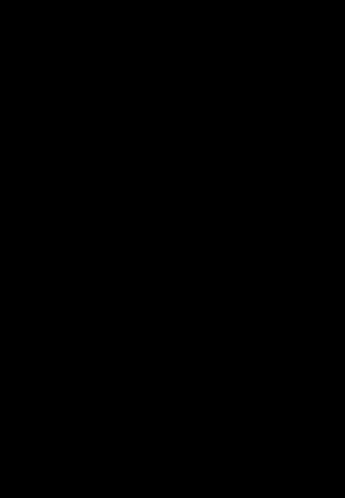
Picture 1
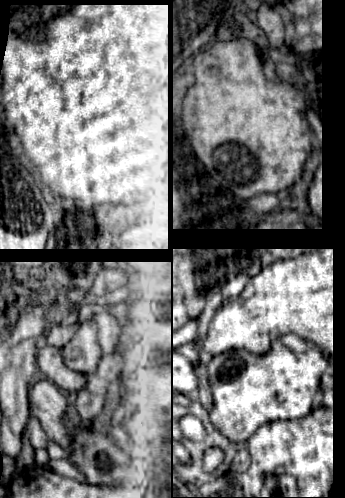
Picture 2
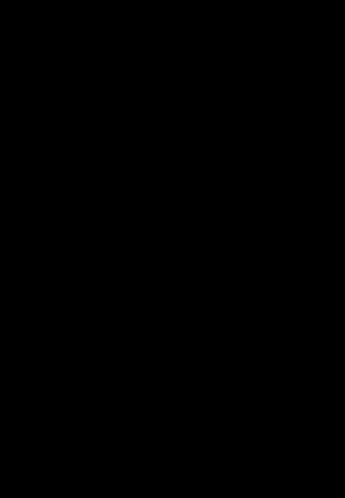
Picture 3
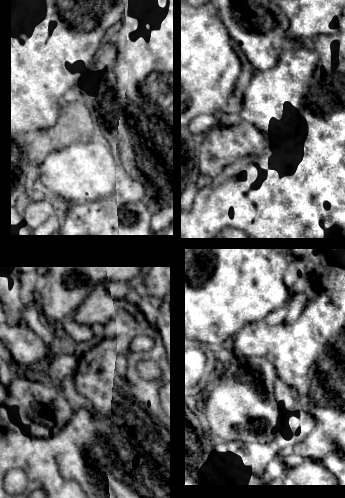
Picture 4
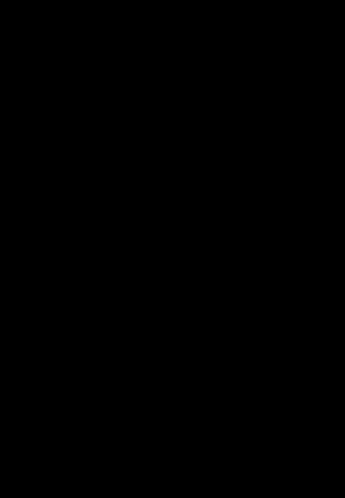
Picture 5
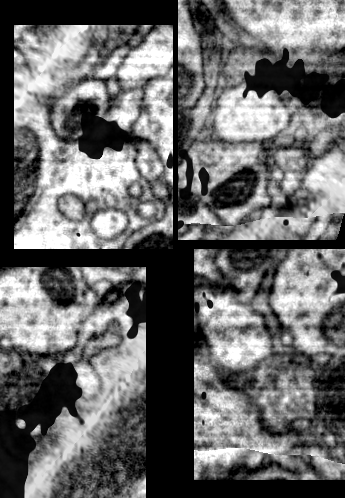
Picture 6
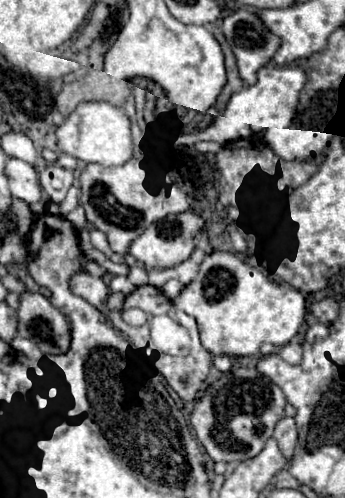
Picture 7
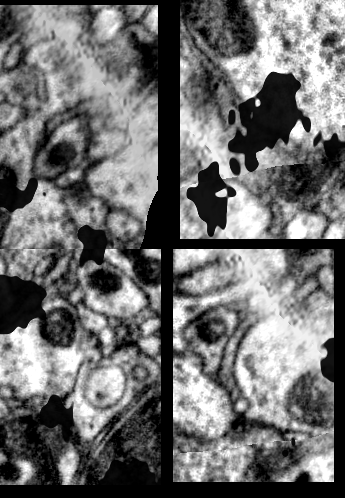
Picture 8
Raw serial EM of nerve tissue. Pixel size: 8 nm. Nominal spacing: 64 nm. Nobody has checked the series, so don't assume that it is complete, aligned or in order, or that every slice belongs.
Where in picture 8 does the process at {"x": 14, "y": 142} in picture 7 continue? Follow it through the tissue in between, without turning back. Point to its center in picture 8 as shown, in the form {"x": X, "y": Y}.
{"x": 307, "y": 226}

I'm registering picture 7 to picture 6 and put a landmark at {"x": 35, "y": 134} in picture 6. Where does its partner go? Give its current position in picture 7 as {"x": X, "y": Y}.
{"x": 92, "y": 356}

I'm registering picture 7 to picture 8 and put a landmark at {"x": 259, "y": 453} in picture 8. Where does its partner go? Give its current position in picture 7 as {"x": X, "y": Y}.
{"x": 203, "y": 159}

